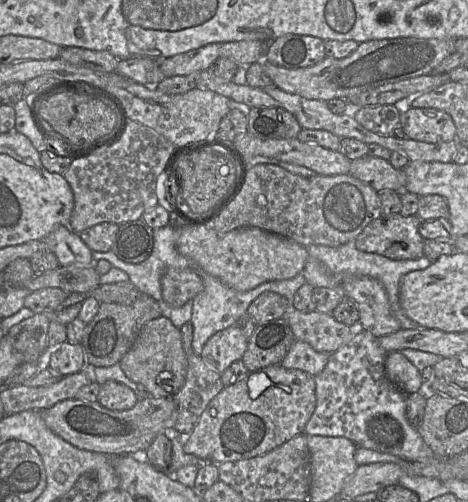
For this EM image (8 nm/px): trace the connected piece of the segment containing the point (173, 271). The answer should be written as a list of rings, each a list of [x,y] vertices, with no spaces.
[[[168,268],[161,278],[162,298],[172,307],[181,307],[203,290],[201,276],[186,268]]]

